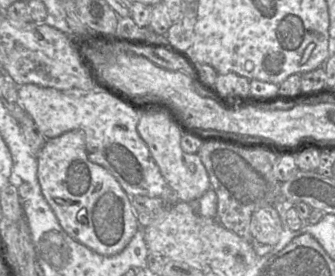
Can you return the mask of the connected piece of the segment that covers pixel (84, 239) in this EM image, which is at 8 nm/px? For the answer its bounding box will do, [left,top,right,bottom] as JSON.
[36,131,139,256]

